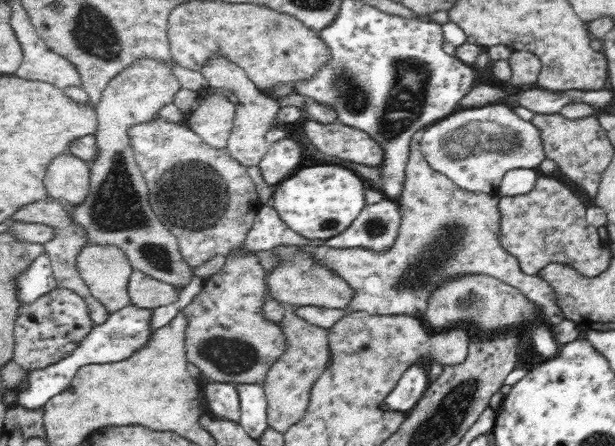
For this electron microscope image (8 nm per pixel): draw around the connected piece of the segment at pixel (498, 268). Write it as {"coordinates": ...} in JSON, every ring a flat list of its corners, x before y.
{"coordinates":[[413,137,407,177,399,199,403,221,395,245,385,253,371,249,337,249,327,245,299,245,299,251,303,255,307,253,315,259,315,263,347,281,353,289,353,299,343,309,347,313,361,311,369,315,413,315,423,319,429,305,429,295,439,283,449,277,475,273,497,277,519,289,541,309,545,321,553,327,565,319,553,297,553,289,539,275,525,275,519,269,519,261,499,245,497,203,499,195,467,193,449,177,435,171,427,163,417,137]]}

